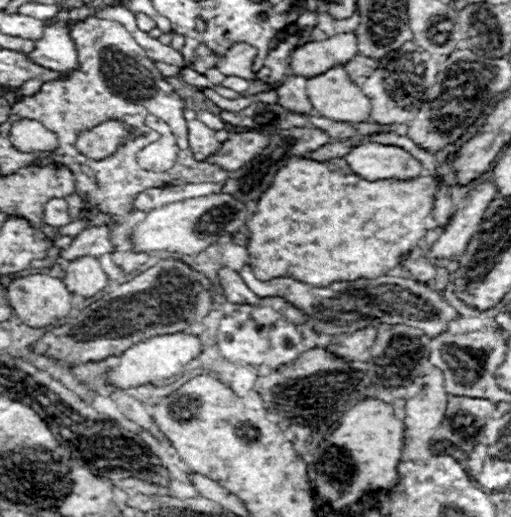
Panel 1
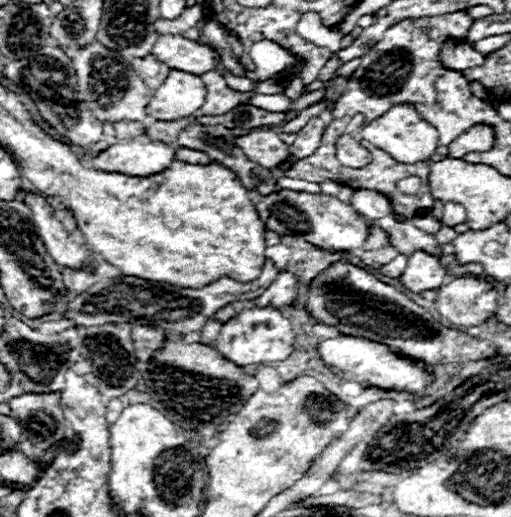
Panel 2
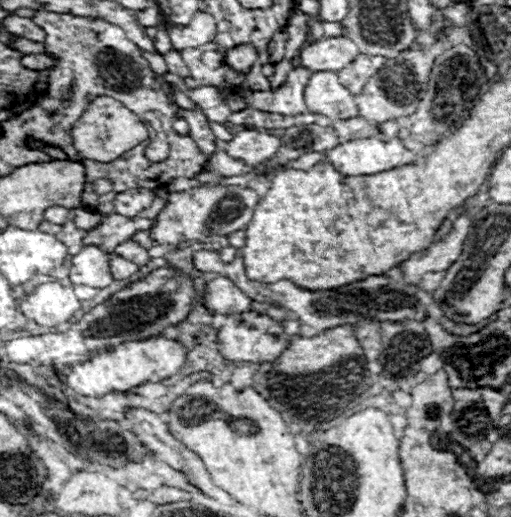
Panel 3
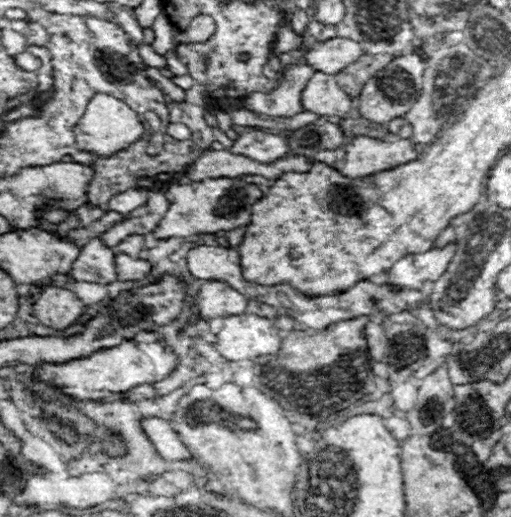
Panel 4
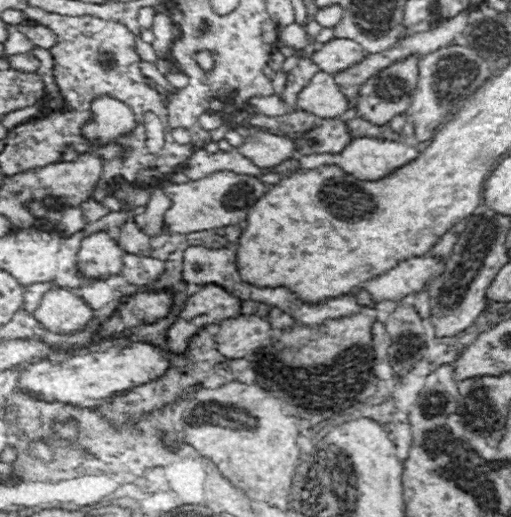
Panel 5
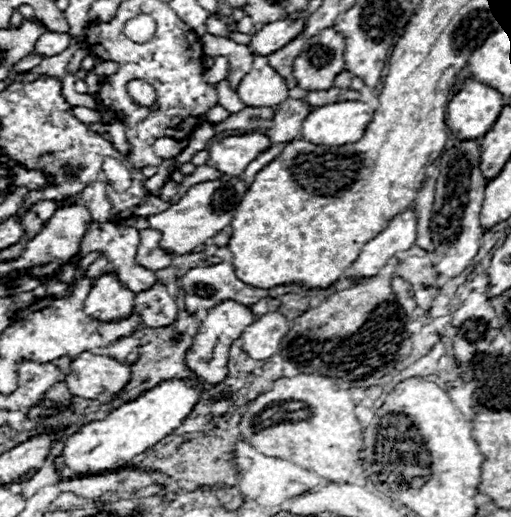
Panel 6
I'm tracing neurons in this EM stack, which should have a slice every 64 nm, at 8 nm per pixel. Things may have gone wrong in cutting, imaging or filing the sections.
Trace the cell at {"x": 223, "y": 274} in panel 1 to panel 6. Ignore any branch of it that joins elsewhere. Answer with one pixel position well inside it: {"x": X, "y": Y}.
{"x": 208, "y": 358}

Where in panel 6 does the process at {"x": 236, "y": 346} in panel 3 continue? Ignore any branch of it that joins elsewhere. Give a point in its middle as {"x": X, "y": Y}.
{"x": 261, "y": 339}

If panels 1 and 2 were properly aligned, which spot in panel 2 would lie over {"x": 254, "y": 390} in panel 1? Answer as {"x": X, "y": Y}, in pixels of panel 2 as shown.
{"x": 256, "y": 390}

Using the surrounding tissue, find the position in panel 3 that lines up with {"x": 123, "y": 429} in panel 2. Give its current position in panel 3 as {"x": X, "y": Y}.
{"x": 387, "y": 429}

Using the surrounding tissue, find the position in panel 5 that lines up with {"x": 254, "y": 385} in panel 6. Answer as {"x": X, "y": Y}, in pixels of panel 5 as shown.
{"x": 212, "y": 377}

